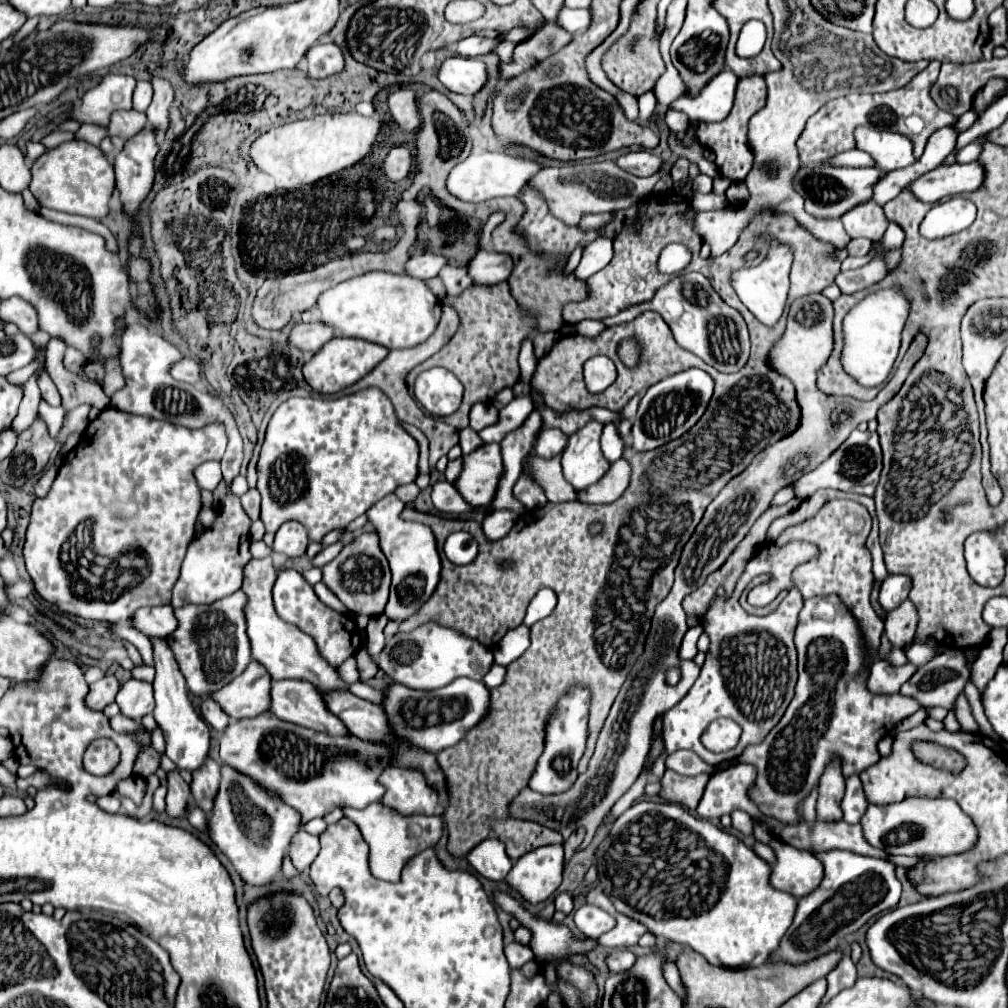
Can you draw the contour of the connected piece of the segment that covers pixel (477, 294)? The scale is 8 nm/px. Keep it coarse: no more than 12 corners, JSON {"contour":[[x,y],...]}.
{"contour":[[506,280],[446,296],[462,322],[428,358],[464,384],[446,422],[464,430],[478,402],[512,386],[534,336]]}

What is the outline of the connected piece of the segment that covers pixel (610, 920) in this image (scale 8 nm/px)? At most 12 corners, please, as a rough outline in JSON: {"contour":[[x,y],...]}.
{"contour":[[592,904],[574,914],[576,928],[600,938],[616,924],[612,914]]}

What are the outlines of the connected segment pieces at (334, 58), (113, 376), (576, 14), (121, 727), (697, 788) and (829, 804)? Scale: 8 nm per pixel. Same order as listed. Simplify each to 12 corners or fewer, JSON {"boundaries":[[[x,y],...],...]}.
{"boundaries":[[[334,42],[306,54],[306,72],[328,78],[342,72],[344,50]],[[120,356],[108,358],[102,388],[108,396],[126,386]],[[564,8],[558,24],[578,36],[590,26],[590,10]],[[122,714],[110,718],[116,732],[136,734],[144,728]],[[666,772],[660,796],[696,810],[708,776]],[[832,762],[818,786],[818,820],[842,820],[844,776]]]}

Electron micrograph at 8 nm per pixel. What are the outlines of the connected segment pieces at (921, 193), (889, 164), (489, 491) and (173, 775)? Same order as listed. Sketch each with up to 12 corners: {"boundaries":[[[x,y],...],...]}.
{"boundaries":[[[980,162],[938,166],[910,184],[922,202],[980,190]],[[856,128],[858,148],[884,172],[916,162],[912,142],[892,132]],[[500,446],[464,456],[456,488],[472,506],[488,506],[504,474]],[[178,770],[166,776],[168,816],[184,816],[190,786]]]}

